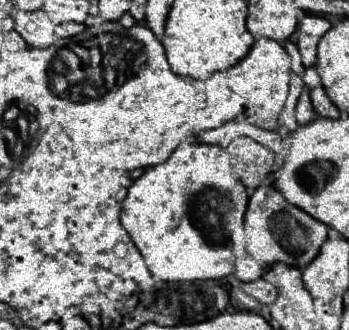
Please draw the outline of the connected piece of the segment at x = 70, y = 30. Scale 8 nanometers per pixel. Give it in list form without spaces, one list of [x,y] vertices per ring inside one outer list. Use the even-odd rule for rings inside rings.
[[[63,22],[63,24],[57,24],[55,26],[55,34],[59,38],[65,38],[65,36],[75,36],[83,30],[83,24],[75,24],[75,22]]]

